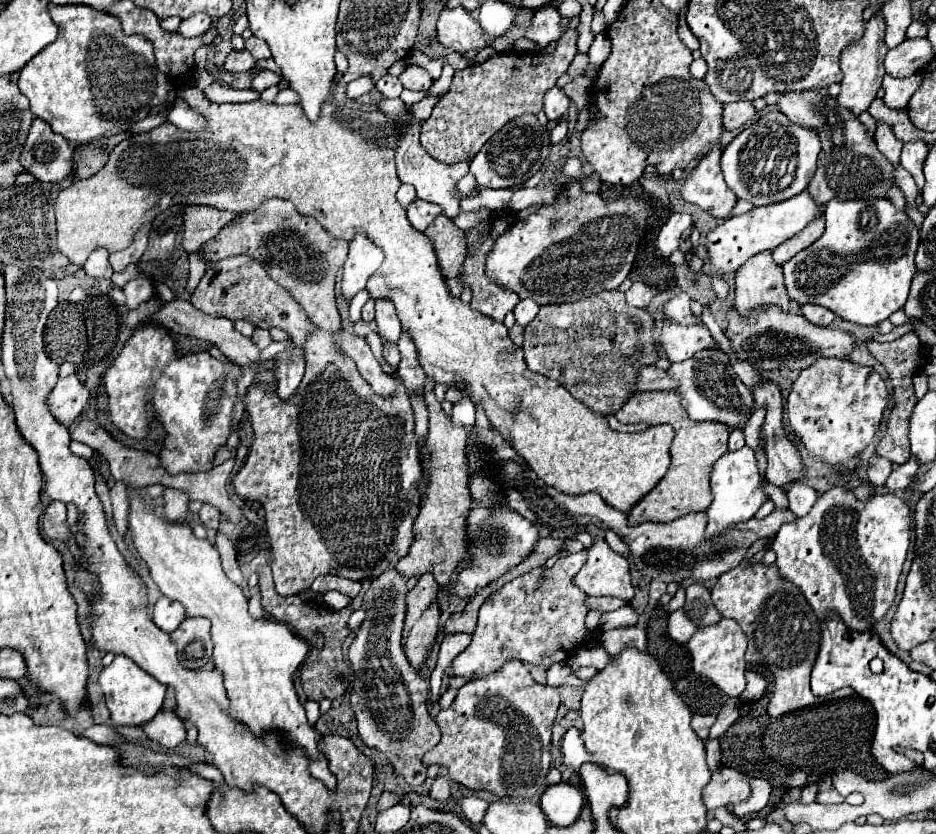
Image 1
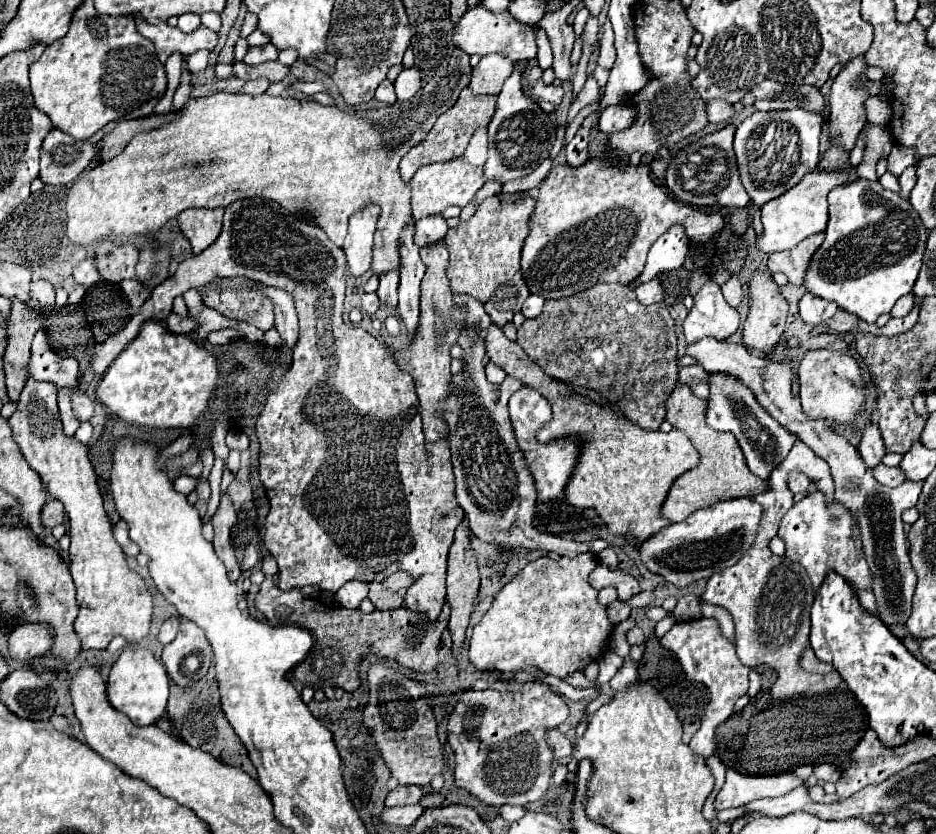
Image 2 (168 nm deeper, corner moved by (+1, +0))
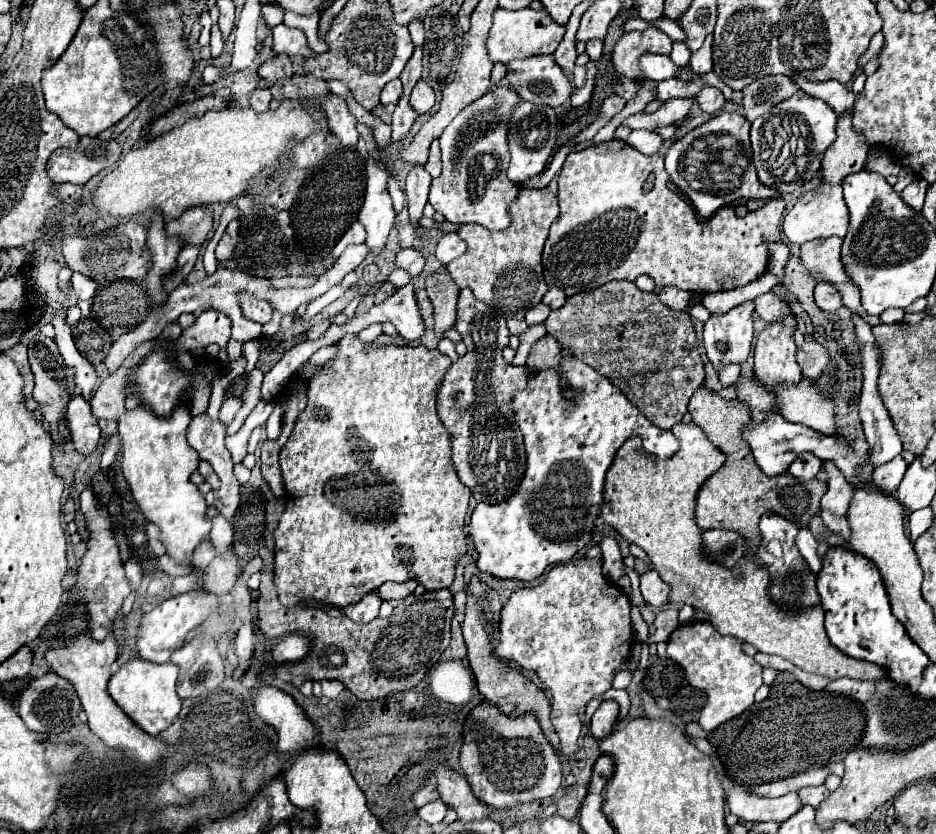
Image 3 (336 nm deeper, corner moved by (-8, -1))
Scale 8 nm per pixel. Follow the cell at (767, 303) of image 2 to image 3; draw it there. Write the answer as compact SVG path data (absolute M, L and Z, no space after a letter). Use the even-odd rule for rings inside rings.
M794 320L772 322L764 328L754 348L754 376L766 388L780 384L796 386L802 380L802 370L796 362L796 344L792 338Z

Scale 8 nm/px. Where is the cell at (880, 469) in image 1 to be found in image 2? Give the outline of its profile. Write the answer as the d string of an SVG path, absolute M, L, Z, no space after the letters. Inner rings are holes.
M877 423L869 425L863 431L863 439L861 439L861 445L859 445L859 455L863 457L863 461L869 469L875 469L881 463L881 459L885 455L885 449L883 449L883 441L881 441Z

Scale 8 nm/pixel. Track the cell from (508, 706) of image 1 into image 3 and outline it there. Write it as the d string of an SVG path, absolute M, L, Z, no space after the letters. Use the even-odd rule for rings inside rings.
M486 700L476 706L464 722L460 766L474 796L492 808L512 808L516 804L552 798L562 784L560 760L540 732L534 714L524 714L520 718L504 716Z

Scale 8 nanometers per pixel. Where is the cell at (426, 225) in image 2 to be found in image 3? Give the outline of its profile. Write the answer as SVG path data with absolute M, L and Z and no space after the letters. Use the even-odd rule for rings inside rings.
M450 232L446 236L440 238L438 246L436 246L436 258L446 266L450 260L454 260L456 256L464 254L466 252L466 242L456 234L456 232Z

